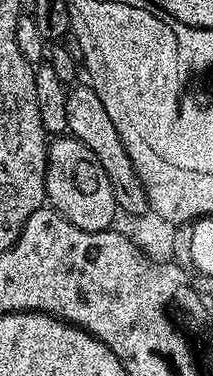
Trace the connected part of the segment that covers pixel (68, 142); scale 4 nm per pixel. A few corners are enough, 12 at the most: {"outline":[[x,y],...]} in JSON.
{"outline":[[69,134],[46,150],[49,207],[104,232],[120,209],[96,154]]}

